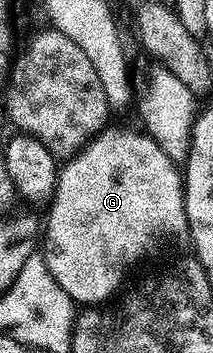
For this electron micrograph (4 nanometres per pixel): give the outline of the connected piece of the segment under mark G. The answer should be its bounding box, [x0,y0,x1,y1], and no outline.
[41,126,187,305]

